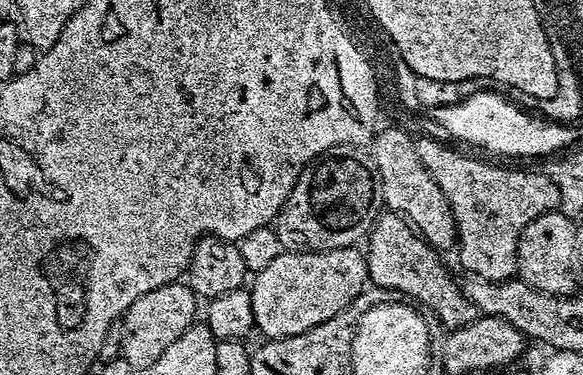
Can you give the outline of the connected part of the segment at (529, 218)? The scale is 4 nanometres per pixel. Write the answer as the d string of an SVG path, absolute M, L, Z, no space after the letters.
M419 138L416 141L418 159L422 159L422 167L430 171L430 179L442 187L442 195L446 195L446 203L450 203L450 211L456 220L456 236L460 249L460 265L473 278L486 282L505 282L515 278L518 273L520 242L528 226L545 213L559 210L561 186L555 185L544 173L523 173L520 169L503 169L500 165L491 165L488 161L479 161L476 157L467 157L440 141L430 138Z

